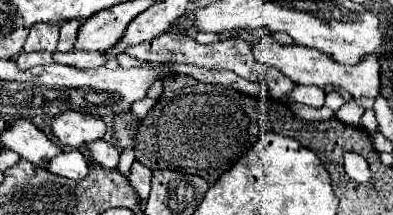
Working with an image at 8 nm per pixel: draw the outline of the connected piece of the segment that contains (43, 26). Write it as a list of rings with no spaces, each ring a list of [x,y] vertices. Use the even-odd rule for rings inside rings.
[[[37,23],[31,27],[29,37],[23,45],[23,53],[31,53],[31,51],[55,51],[59,39],[59,25],[57,23]]]

